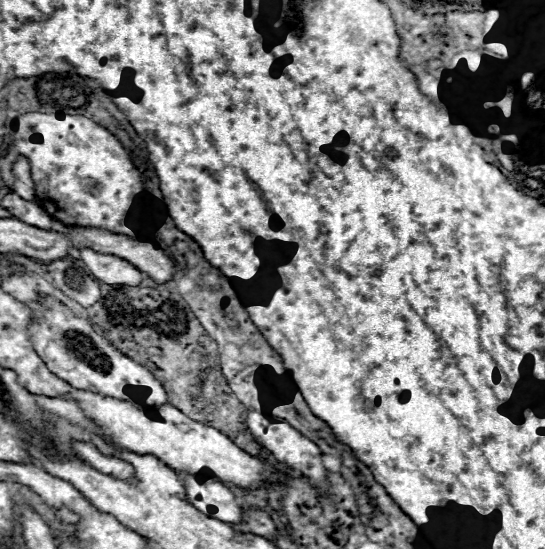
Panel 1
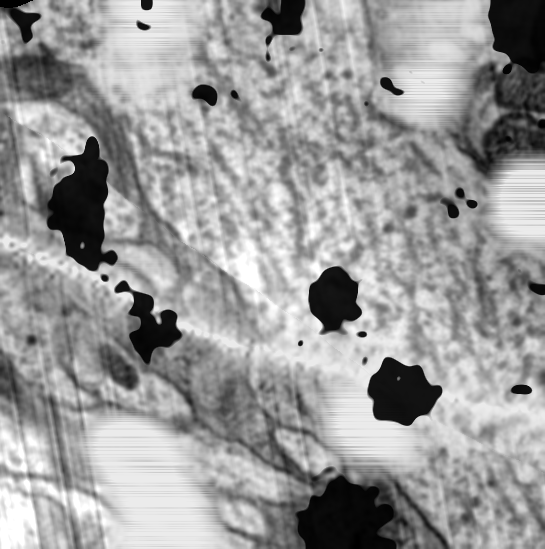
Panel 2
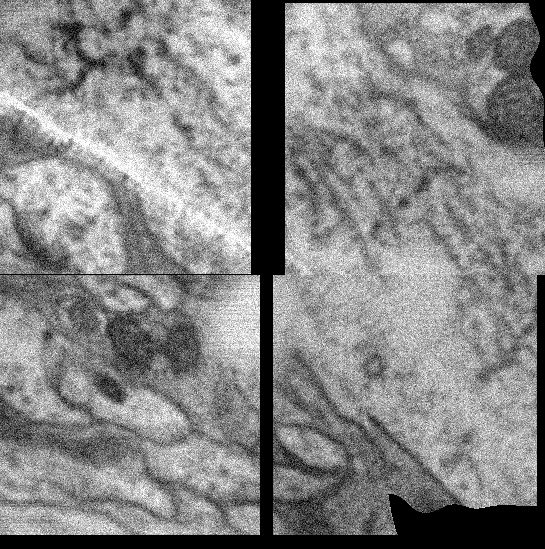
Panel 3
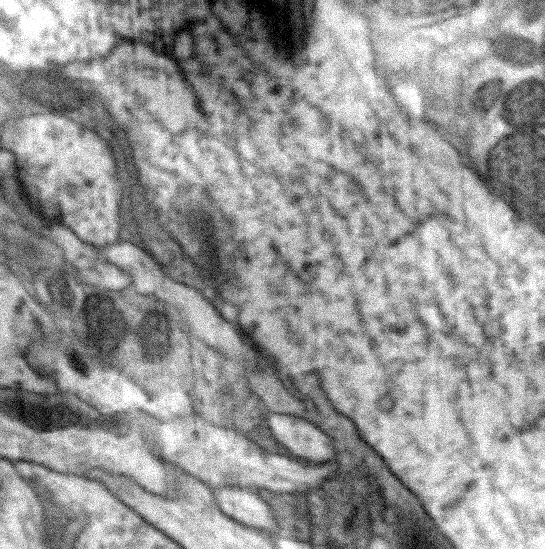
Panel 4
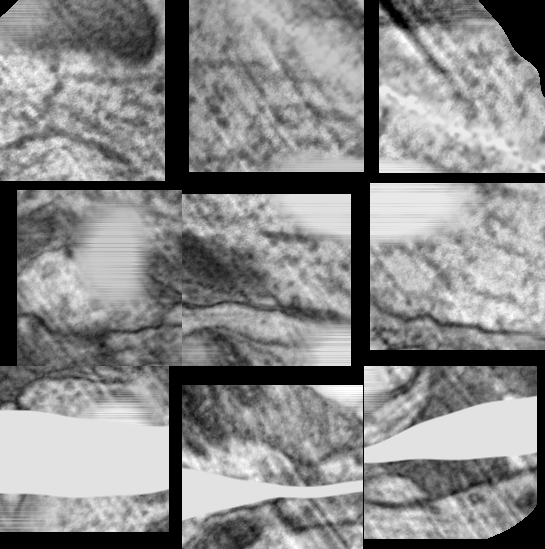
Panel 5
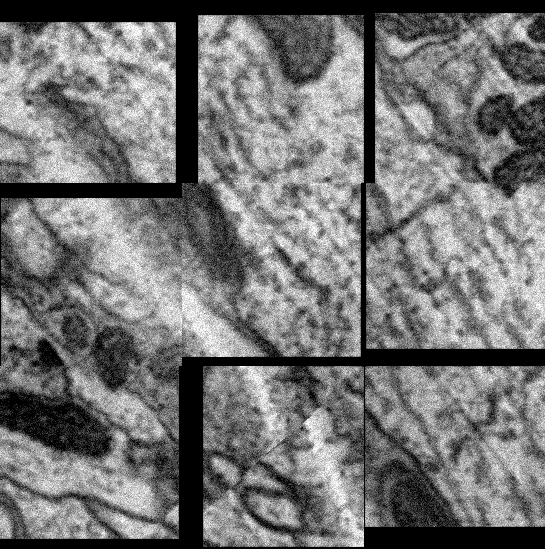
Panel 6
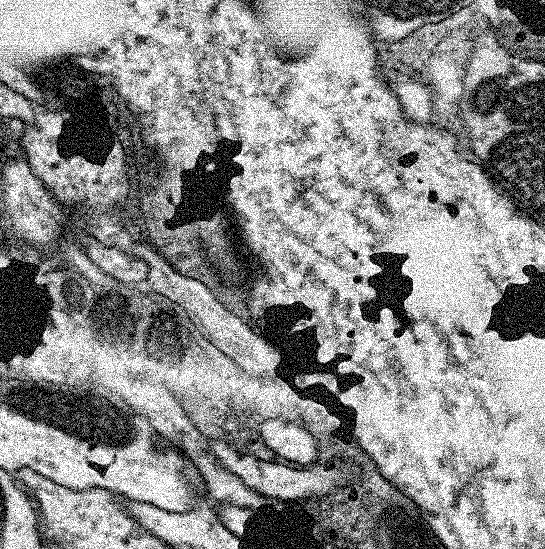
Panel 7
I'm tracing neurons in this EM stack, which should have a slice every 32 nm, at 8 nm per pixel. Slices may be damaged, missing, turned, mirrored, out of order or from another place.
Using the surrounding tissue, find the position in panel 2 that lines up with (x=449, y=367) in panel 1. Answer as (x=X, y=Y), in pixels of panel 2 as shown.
(x=423, y=356)

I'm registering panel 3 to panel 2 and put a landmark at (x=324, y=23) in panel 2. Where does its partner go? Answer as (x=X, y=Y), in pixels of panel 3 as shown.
(x=315, y=8)

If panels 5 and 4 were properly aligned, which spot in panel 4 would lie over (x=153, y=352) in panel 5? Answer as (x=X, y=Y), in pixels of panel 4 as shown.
(x=80, y=270)

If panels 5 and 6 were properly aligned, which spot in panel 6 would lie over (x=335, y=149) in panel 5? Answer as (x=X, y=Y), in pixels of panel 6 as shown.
(x=352, y=229)

